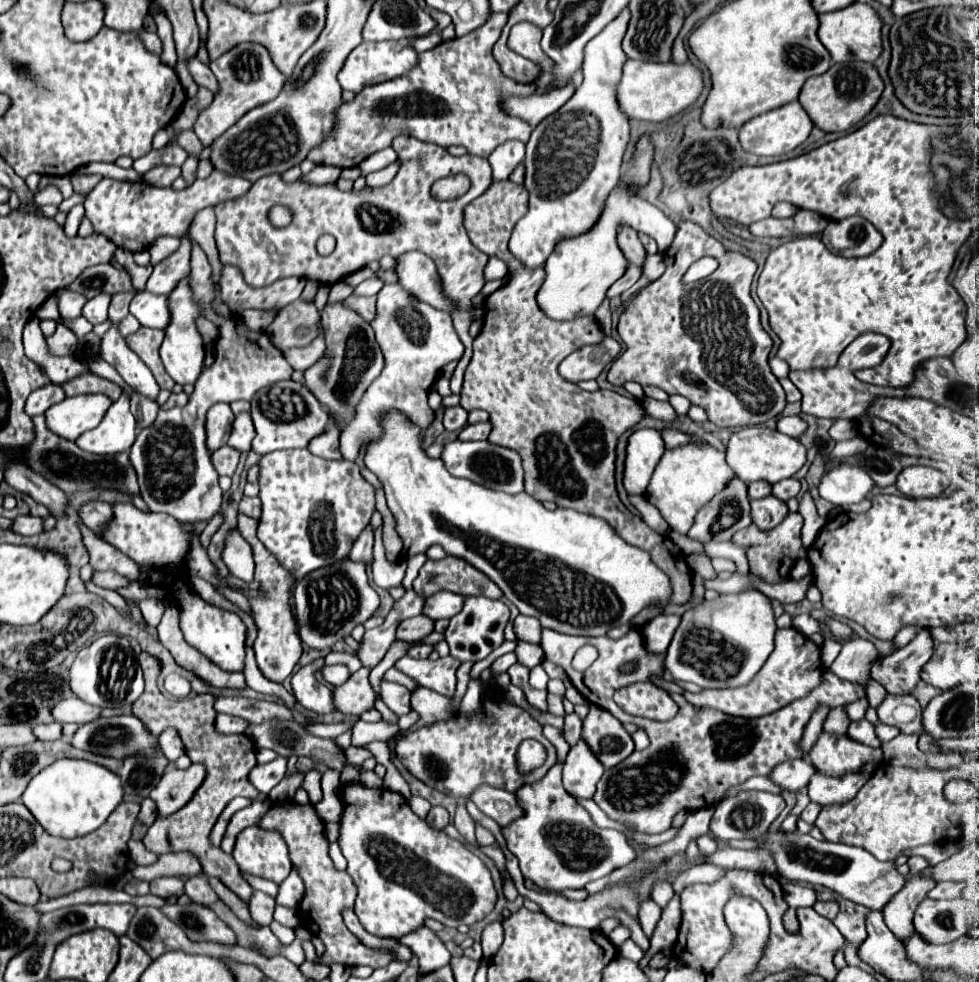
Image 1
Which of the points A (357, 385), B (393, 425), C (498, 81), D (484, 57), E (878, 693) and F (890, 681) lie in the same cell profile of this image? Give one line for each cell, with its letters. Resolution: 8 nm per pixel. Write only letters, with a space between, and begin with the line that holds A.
A
B
C D
E
F

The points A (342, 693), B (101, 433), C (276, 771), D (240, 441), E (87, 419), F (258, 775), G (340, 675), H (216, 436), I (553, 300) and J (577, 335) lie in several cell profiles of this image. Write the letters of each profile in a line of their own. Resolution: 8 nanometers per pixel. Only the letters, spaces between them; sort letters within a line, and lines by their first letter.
A
B
C F
D
E
G
H
I
J

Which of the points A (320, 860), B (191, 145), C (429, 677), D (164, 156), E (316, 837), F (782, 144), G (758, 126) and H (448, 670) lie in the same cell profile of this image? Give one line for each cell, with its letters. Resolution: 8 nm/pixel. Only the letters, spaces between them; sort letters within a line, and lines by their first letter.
A E
B
C H
D
F G

